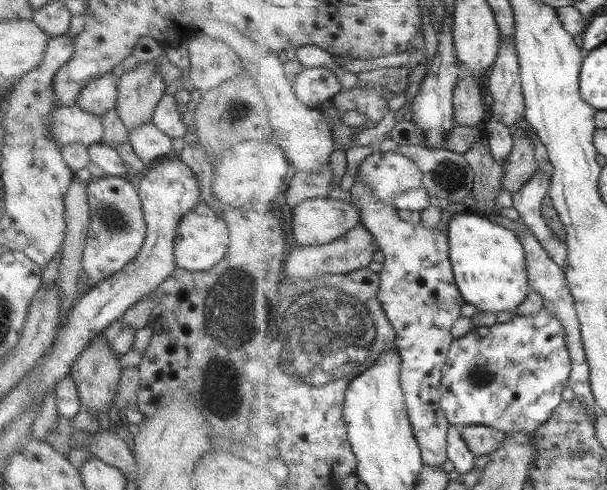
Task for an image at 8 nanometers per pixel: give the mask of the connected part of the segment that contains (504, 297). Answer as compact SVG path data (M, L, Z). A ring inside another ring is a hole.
M453 214L448 228L450 256L462 297L479 312L510 312L514 315L533 291L523 241L512 230L490 222L487 216L476 214Z

